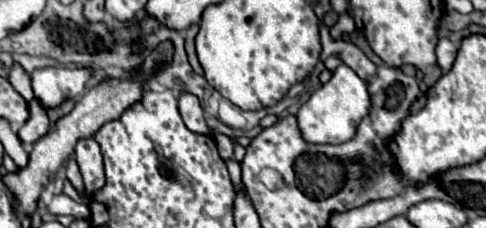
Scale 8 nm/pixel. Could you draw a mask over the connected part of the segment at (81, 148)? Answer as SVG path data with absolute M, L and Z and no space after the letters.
M80 139L76 145L76 161L80 165L80 173L84 177L84 187L92 195L106 183L106 175L102 169L102 153L98 143L90 139Z

